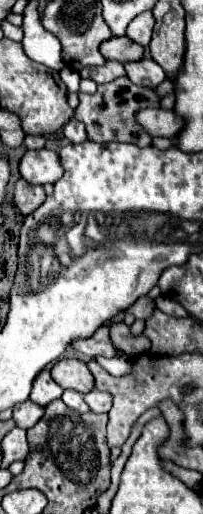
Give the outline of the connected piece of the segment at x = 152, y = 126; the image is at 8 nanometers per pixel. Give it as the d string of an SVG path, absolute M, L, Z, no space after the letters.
M144 109L144 111L138 111L136 119L152 137L176 139L178 133L184 127L184 121L172 109L170 111L164 111L164 109Z

